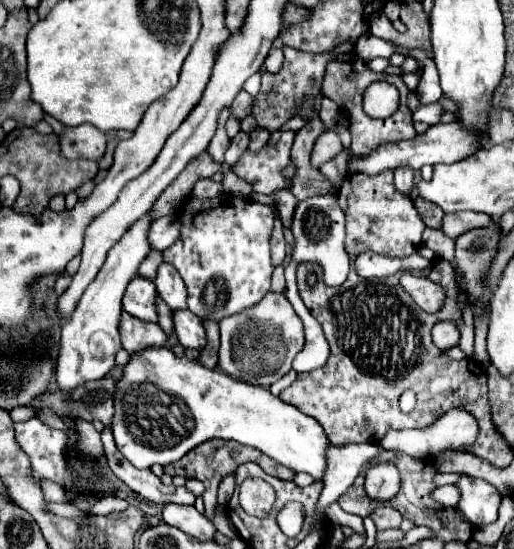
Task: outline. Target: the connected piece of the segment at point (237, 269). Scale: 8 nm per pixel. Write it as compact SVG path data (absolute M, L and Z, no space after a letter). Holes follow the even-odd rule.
M218 195L210 201L200 201L188 197L182 205L182 235L180 239L164 251L164 261L172 263L188 289L188 309L196 313L202 321L216 321L220 323L228 315L242 313L244 309L254 307L268 291L270 291L270 277L272 277L272 263L270 263L270 233L274 227L274 209L262 203L254 203L246 197L236 195ZM208 285L214 285L216 291L224 295L214 295L214 305L208 307L208 299L204 291Z

